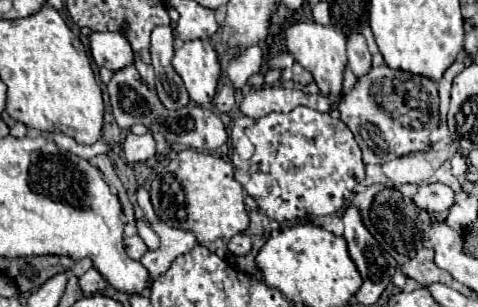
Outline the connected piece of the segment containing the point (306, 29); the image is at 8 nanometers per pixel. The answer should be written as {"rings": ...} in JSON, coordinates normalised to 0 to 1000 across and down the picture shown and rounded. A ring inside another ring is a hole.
{"rings":[[[613,75],[596,94],[596,147],[621,205],[630,205],[646,238],[655,238],[672,303],[713,303],[718,225],[726,212],[722,179],[722,114],[718,101],[667,75]]]}

